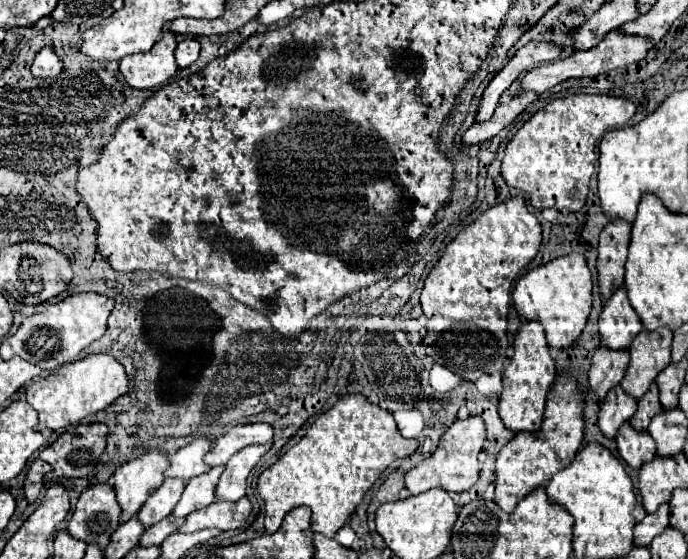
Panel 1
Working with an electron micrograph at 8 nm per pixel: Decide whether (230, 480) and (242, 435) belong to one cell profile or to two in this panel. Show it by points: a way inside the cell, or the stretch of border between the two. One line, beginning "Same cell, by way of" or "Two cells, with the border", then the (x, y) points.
Two cells, with the border (225, 466), (229, 459), (237, 451), (243, 449), (243, 447), (268, 443), (274, 440)

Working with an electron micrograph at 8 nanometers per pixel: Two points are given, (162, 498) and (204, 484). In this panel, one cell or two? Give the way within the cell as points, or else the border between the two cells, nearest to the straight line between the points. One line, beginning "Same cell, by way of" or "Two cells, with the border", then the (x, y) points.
Two cells, with the border (172, 516), (173, 509), (175, 508), (175, 505), (179, 503), (179, 499), (181, 499), (181, 495), (183, 494), (183, 491), (185, 490), (188, 481)

